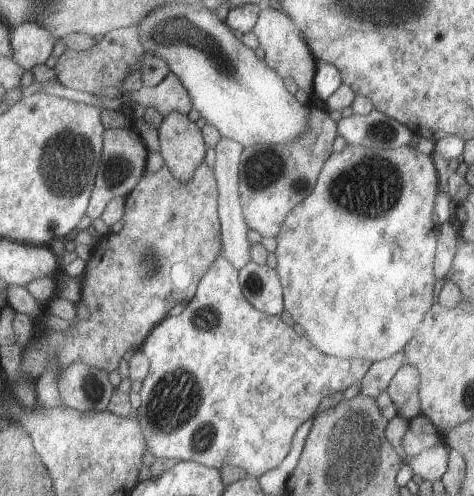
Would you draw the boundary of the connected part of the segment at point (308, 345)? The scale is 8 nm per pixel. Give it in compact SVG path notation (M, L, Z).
M224 254L217 256L214 264L204 273L202 280L198 283L196 294L192 300L187 302L182 313L175 317L166 316L164 320L160 321L160 324L156 324L140 350L150 360L149 372L142 380L142 388L139 391L141 406L136 411L136 416L143 426L143 434L147 438L147 450L156 459L174 458L174 460L194 461L217 469L228 466L228 464L240 466L246 470L248 476L253 477L262 476L265 472L276 468L288 456L296 430L300 428L302 422L306 422L308 418L314 416L323 397L334 392L344 392L350 386L354 386L356 382L361 382L371 366L371 362L368 360L343 359L324 354L324 352L320 352L319 348L316 348L315 344L312 344L309 338L306 338L306 335L300 336L293 327L284 323L280 315L264 314L256 310L242 294L239 271L224 258Z

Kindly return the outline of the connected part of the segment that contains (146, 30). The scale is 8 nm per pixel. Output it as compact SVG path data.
M160 4L158 8L152 8L152 12L148 12L148 16L144 16L136 28L139 28L140 40L146 52L166 60L169 72L178 76L190 95L194 110L208 125L216 128L222 137L234 139L246 148L258 144L288 144L306 132L310 114L306 104L300 103L295 95L288 92L283 78L265 60L260 60L255 51L241 41L239 34L226 21L222 22L218 18L215 11L202 4Z

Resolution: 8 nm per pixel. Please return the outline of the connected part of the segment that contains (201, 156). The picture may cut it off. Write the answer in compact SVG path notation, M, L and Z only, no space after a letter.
M172 112L159 128L161 155L172 176L188 182L196 168L205 163L207 149L201 129L188 115Z

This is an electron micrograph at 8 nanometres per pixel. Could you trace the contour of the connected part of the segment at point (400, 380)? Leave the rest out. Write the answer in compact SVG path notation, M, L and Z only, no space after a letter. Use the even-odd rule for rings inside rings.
M405 363L389 384L387 391L396 405L398 416L406 420L412 420L422 414L418 397L420 379L418 368Z

